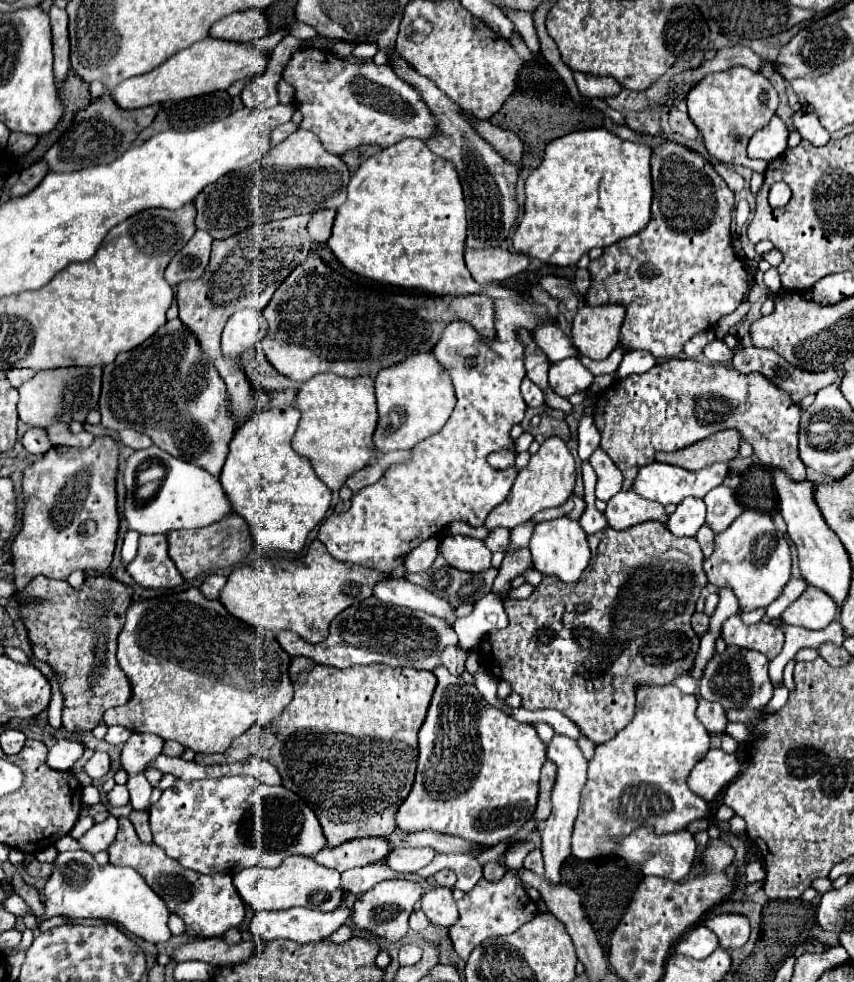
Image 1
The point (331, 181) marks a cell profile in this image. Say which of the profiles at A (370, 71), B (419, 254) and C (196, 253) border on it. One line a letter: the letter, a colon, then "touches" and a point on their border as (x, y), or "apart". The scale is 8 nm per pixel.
A: touches (320, 141)
B: touches (347, 192)
C: touches (207, 231)

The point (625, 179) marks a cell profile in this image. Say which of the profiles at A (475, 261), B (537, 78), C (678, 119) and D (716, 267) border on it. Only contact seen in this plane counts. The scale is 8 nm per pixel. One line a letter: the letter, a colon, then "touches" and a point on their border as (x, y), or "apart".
A: touches (521, 253)
B: touches (557, 138)
C: apart
D: touches (650, 207)

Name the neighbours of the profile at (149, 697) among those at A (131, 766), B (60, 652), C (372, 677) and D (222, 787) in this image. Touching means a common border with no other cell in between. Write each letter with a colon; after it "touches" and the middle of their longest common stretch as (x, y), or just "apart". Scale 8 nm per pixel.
A: touches (150, 733)
B: touches (120, 668)
C: touches (288, 703)
D: apart

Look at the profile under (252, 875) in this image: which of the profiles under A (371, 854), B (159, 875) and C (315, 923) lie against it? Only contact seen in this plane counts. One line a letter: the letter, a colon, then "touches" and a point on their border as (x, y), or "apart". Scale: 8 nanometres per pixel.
A: touches (325, 866)
B: touches (236, 891)
C: touches (299, 906)

